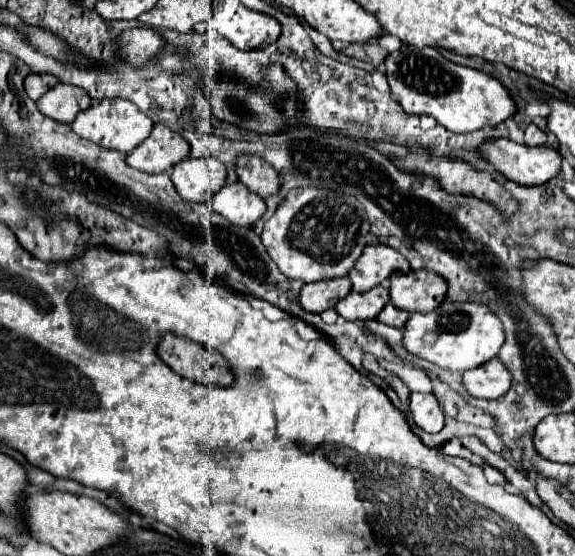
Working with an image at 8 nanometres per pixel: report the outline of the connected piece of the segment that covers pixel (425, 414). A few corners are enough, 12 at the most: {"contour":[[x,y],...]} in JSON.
{"contour":[[411,392],[411,414],[425,432],[439,432],[445,414],[433,394]]}

